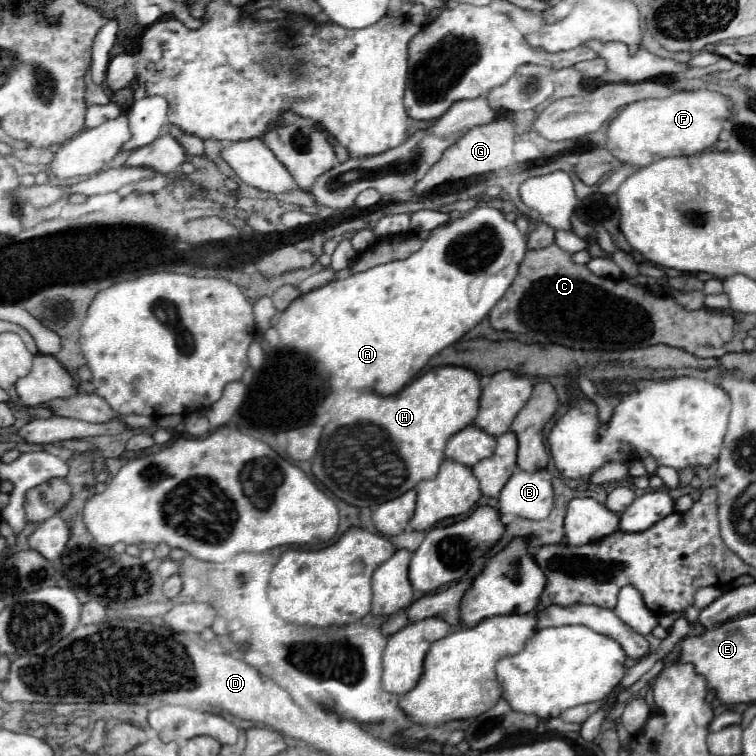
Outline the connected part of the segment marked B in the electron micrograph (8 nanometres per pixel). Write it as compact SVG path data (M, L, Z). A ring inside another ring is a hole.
M547 468L535 472L517 470L499 496L499 512L515 514L529 520L543 520L553 508L553 484Z

